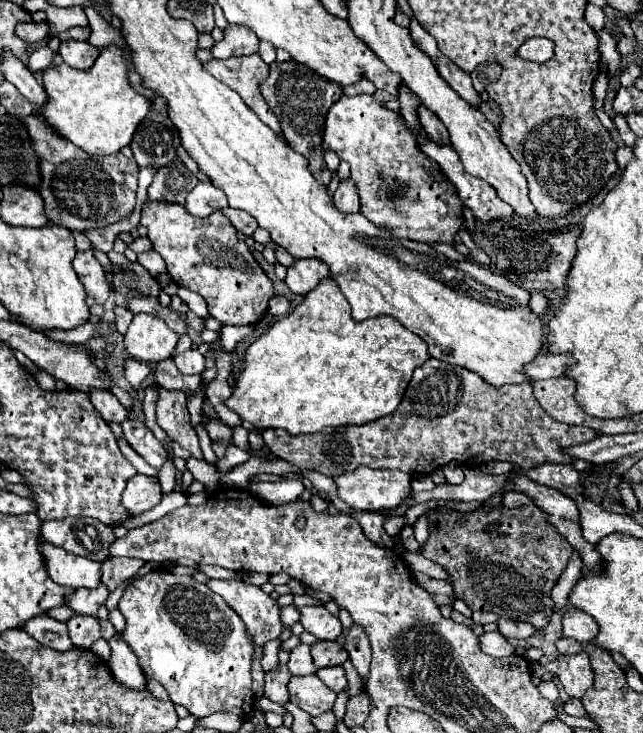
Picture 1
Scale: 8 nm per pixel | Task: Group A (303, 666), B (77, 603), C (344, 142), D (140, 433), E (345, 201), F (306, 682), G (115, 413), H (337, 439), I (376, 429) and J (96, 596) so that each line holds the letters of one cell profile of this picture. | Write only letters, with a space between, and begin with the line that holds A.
A
B J
C
D
E
F
G
H I

